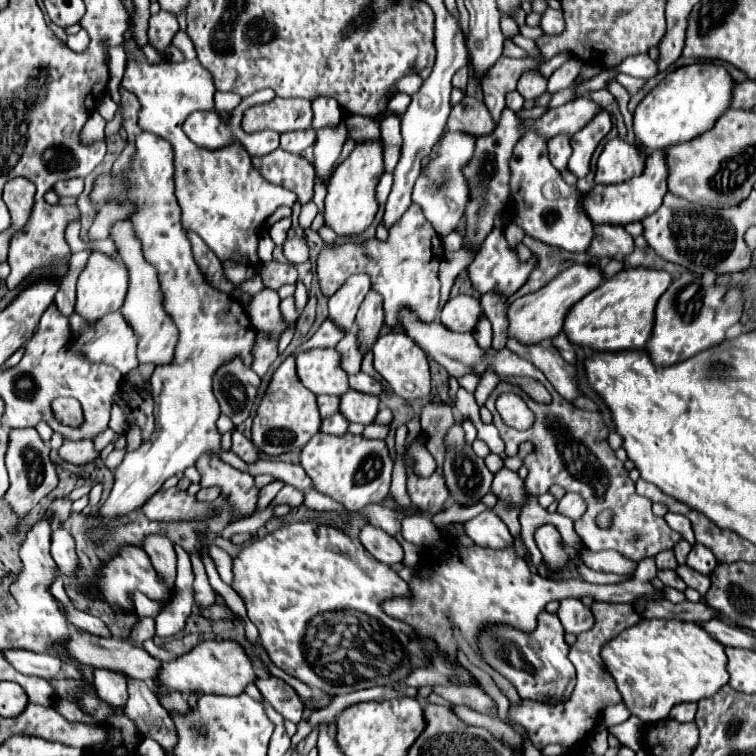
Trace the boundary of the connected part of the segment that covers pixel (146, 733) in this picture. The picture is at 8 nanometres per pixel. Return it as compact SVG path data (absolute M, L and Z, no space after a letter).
M128 678L128 704L124 714L136 724L144 738L154 738L164 750L172 752L176 744L174 722L144 680Z

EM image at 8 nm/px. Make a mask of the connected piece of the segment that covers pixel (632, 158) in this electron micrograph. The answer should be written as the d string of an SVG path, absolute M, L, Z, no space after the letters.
M614 138L608 140L598 158L596 184L620 184L644 172L644 154L636 146Z

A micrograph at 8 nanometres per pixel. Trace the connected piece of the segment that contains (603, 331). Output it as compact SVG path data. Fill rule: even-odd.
M624 268L610 280L604 280L598 288L578 300L564 318L562 332L576 346L590 348L594 352L616 350L642 350L652 334L654 306L670 284L670 274L664 270L648 268Z

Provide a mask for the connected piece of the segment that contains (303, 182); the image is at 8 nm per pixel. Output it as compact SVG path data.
M276 148L268 156L252 156L252 166L272 184L280 184L298 196L300 204L312 200L314 168L304 156Z

